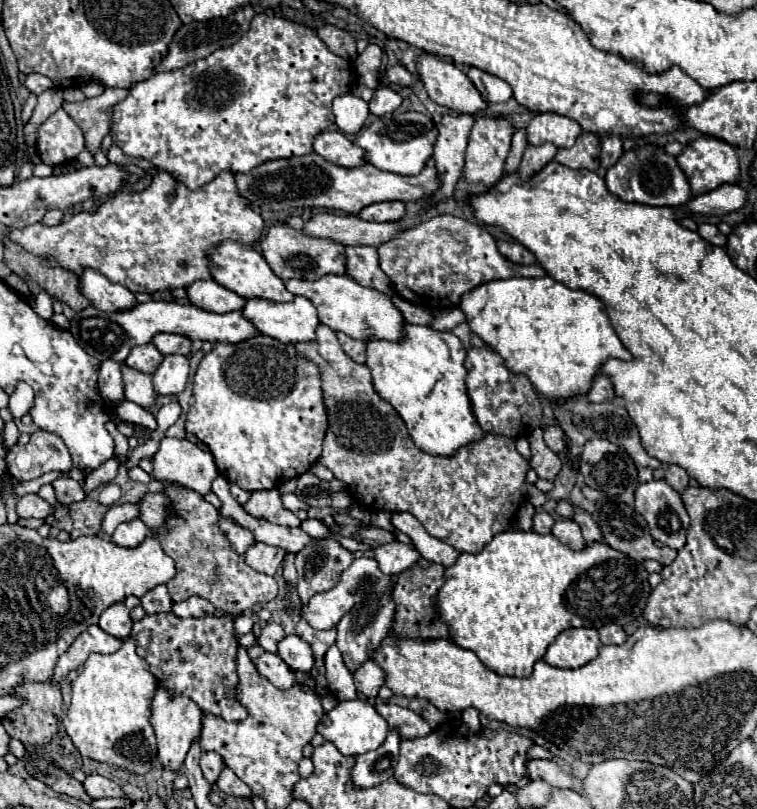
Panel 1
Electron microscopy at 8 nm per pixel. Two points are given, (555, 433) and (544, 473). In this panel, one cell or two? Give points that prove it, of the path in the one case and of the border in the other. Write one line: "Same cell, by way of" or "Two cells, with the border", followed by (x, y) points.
Two cells, with the border (544, 428), (544, 440), (547, 444), (547, 447), (549, 447), (549, 449), (551, 449), (553, 453), (556, 453), (557, 455), (563, 457)

